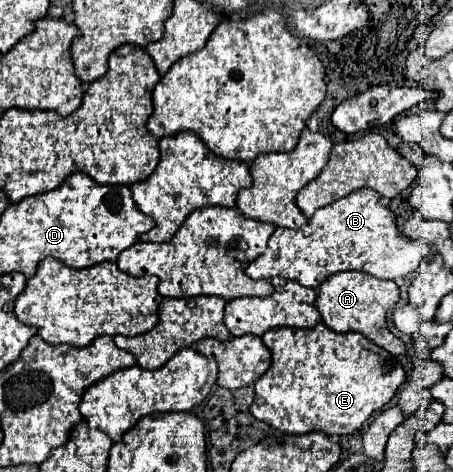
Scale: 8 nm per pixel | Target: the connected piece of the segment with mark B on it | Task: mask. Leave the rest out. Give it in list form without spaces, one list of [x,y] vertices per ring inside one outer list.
[[[363,187],[319,209],[301,229],[277,227],[269,237],[265,253],[259,255],[245,273],[251,279],[271,279],[279,275],[311,289],[345,269],[365,271],[379,279],[397,279],[415,273],[421,259],[429,253],[429,247],[399,233],[393,211],[383,207],[379,199],[377,191]]]

